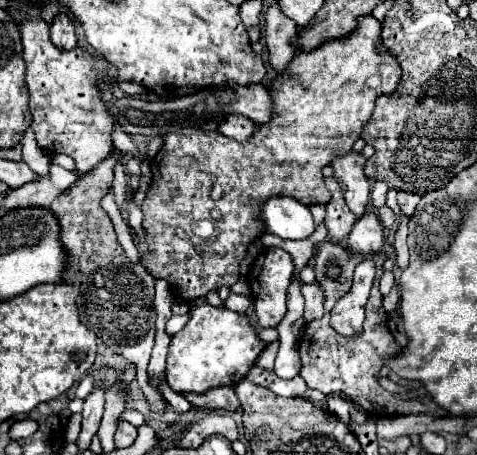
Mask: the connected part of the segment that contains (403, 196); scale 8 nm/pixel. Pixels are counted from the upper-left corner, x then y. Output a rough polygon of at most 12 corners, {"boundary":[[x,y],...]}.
{"boundary":[[398,192],[400,210],[408,216],[414,214],[420,202],[418,194]]}

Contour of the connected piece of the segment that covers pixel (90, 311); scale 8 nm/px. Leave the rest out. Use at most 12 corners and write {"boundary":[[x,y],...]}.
{"boundary":[[124,154],[64,190],[50,210],[80,288],[80,322],[148,384],[154,278],[130,264],[100,200]]}

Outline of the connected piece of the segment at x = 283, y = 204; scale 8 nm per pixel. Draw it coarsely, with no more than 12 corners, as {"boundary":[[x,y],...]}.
{"boundary":[[290,196],[260,204],[266,232],[304,240],[316,230],[308,206]]}

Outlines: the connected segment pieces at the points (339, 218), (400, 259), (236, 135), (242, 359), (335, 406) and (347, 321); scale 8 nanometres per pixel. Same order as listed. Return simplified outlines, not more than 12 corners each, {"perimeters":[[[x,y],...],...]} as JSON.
{"perimeters":[[[326,178],[332,200],[326,204],[330,242],[340,244],[358,216],[350,212],[342,188]],[[400,214],[394,238],[396,264],[408,266],[408,216]],[[226,116],[218,130],[238,142],[254,134],[256,124],[246,116]],[[190,302],[168,386],[234,386],[266,348],[248,314]],[[328,396],[328,410],[350,426],[352,402],[344,396]],[[374,262],[356,266],[354,284],[332,310],[332,328],[354,336],[374,282]]]}

